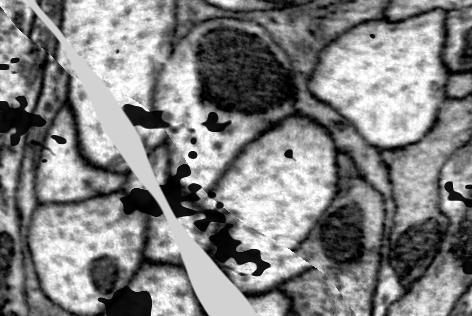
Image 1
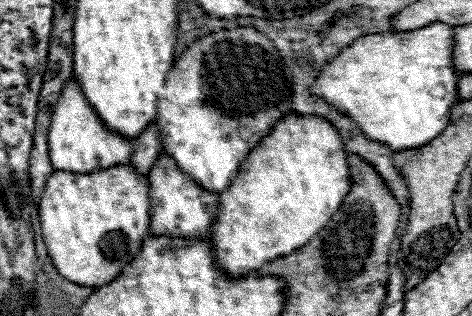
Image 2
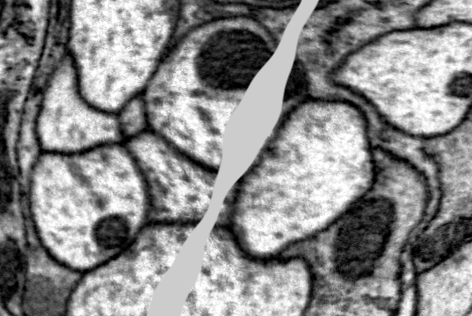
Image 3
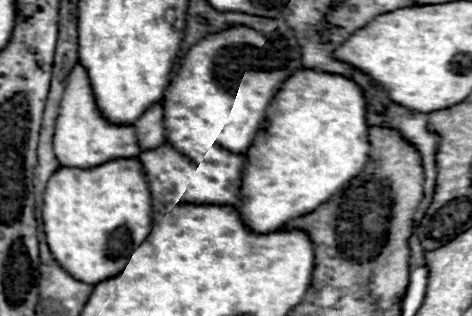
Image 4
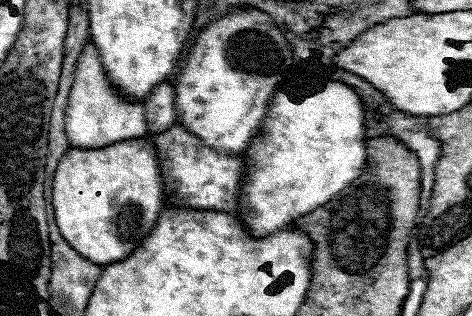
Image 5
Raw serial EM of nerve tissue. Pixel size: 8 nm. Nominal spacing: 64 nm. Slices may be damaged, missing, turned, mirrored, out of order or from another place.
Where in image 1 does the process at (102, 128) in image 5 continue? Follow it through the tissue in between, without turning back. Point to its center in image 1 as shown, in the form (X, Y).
(64, 177)

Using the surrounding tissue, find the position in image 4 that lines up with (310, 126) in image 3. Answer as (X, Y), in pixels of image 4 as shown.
(301, 107)

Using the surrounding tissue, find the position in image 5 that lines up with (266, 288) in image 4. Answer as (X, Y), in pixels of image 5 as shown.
(259, 301)

